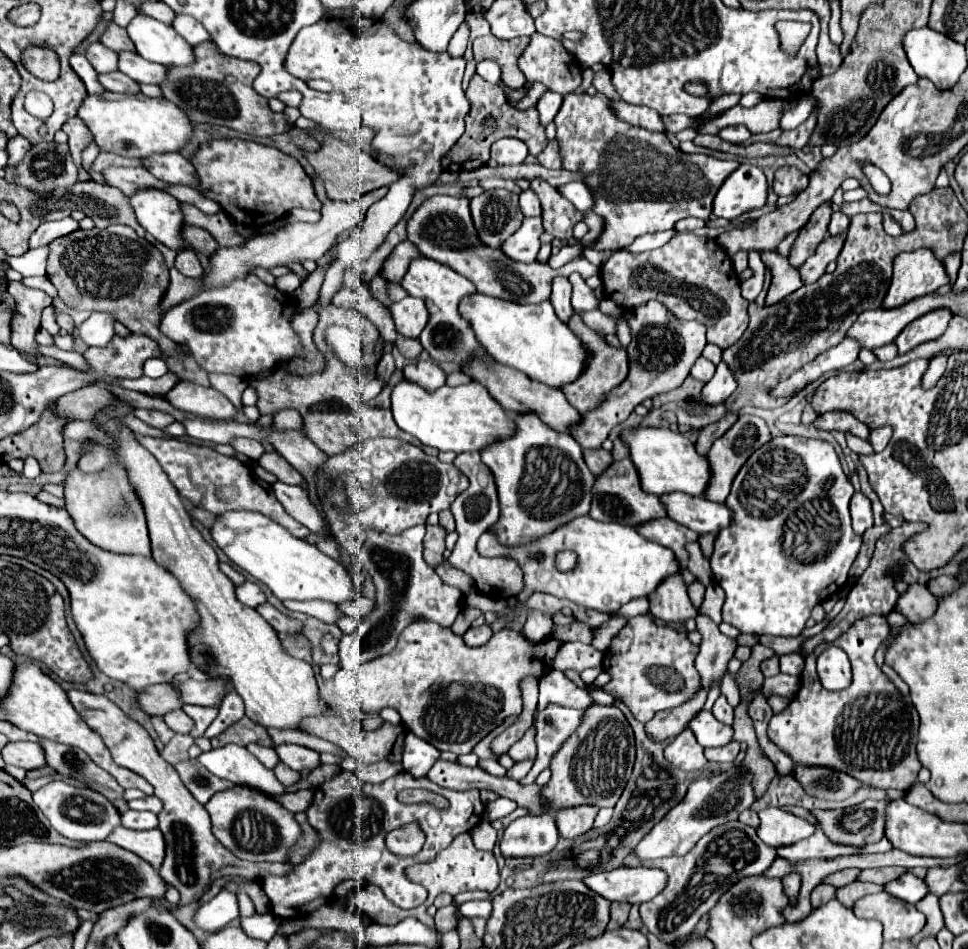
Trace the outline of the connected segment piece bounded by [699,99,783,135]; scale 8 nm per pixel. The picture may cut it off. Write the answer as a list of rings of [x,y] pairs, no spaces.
[[[763,99],[759,105],[751,109],[743,109],[739,105],[727,109],[721,117],[707,121],[699,127],[699,133],[717,135],[719,129],[727,125],[743,125],[751,133],[769,133],[779,129],[783,115],[783,101],[781,99]]]

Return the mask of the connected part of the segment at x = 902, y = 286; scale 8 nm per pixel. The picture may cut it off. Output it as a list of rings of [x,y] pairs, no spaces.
[[[929,249],[899,253],[893,261],[893,279],[883,309],[905,305],[915,297],[935,293],[943,285],[947,285],[945,267]]]

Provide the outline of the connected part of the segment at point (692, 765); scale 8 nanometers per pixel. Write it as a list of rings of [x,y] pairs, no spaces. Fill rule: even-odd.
[[[683,729],[667,747],[665,757],[669,763],[683,771],[701,771],[707,765],[707,759],[703,755],[703,747],[695,741],[695,735],[691,729]]]

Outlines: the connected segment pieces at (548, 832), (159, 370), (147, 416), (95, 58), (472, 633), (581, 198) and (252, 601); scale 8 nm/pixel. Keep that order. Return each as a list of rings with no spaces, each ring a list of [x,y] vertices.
[[[525,815],[515,819],[501,839],[505,857],[537,857],[549,853],[559,839],[555,819],[545,815]]]
[[[153,357],[153,359],[147,359],[147,361],[145,361],[143,373],[145,373],[147,377],[161,377],[161,375],[165,375],[167,371],[169,371],[169,369],[167,369],[167,365],[165,365],[163,359]]]
[[[135,409],[135,417],[139,417],[141,421],[145,421],[147,425],[151,427],[157,427],[157,429],[165,429],[167,425],[171,425],[175,419],[167,413],[161,413],[161,411],[149,411],[149,409]]]
[[[93,43],[87,49],[87,59],[95,67],[97,73],[113,73],[119,71],[119,55],[107,49],[103,43]]]
[[[485,623],[485,625],[481,625],[481,627],[471,627],[465,635],[463,635],[463,639],[465,639],[465,643],[467,645],[483,645],[483,643],[487,643],[489,641],[489,637],[493,635],[493,631],[491,631],[491,627]]]
[[[573,181],[573,183],[559,185],[557,189],[559,189],[559,193],[563,193],[563,197],[567,197],[575,205],[575,209],[579,209],[579,211],[589,211],[591,209],[593,197],[591,197],[591,191],[585,183]]]
[[[243,583],[237,587],[237,599],[243,603],[243,605],[249,605],[249,607],[257,607],[265,601],[265,593],[259,589],[259,585],[255,583]]]

